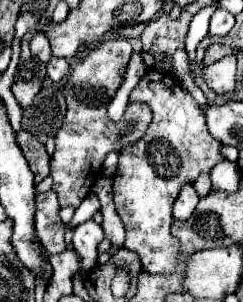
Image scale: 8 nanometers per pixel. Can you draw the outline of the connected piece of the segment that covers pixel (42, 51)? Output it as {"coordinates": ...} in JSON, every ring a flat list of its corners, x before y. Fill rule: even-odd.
{"coordinates":[[38,32,38,34,30,40,30,50,32,50,32,54,36,54,44,64,48,64,48,60,52,58,48,38,46,38,42,32]]}

